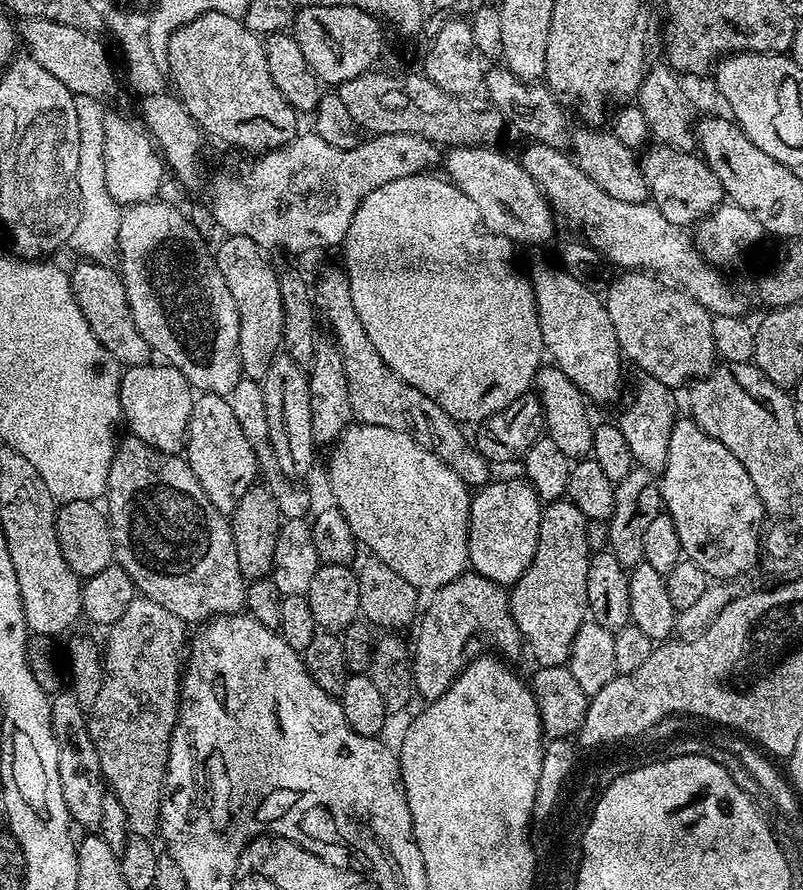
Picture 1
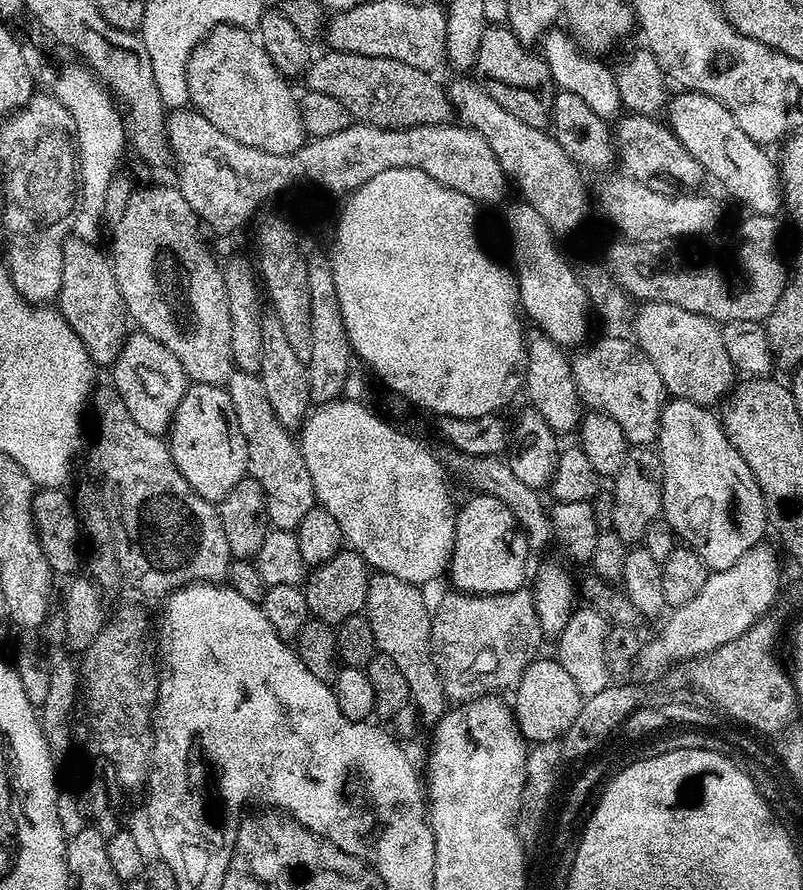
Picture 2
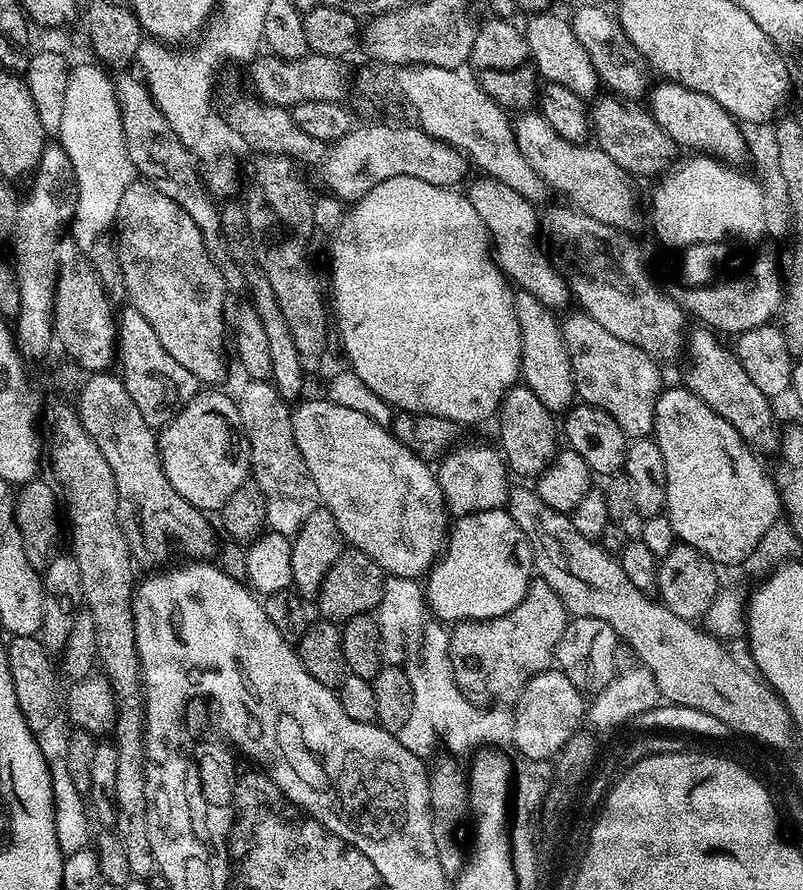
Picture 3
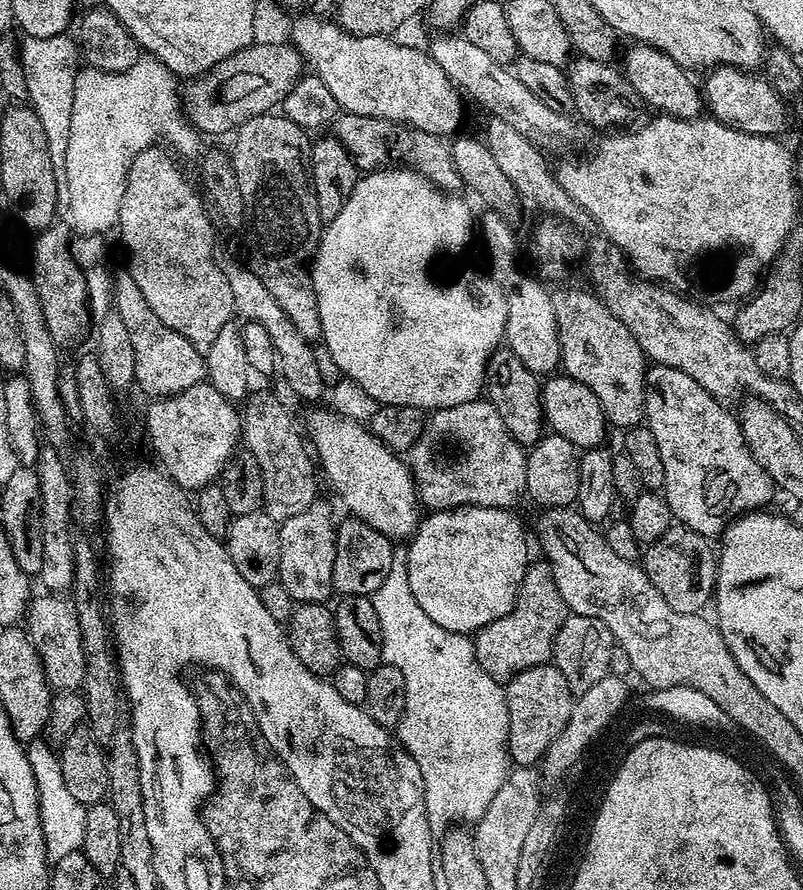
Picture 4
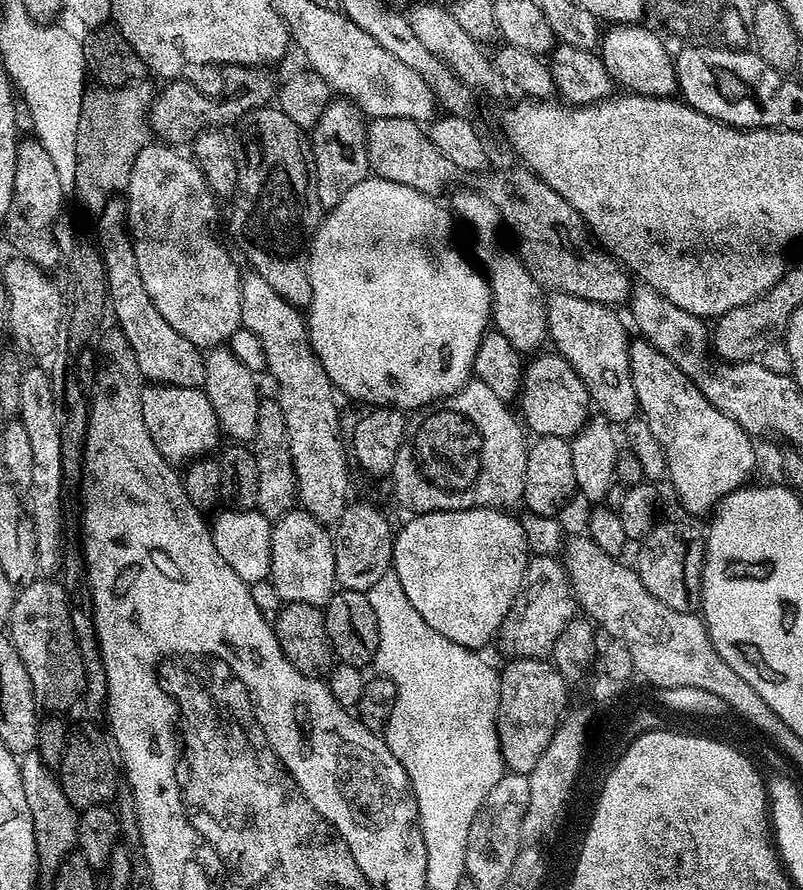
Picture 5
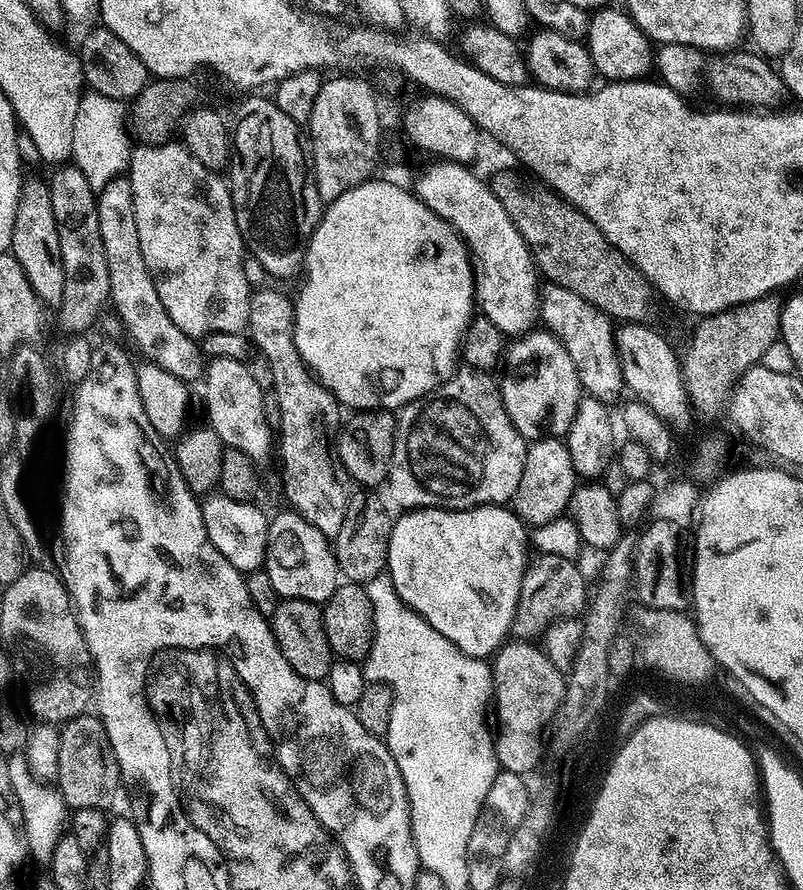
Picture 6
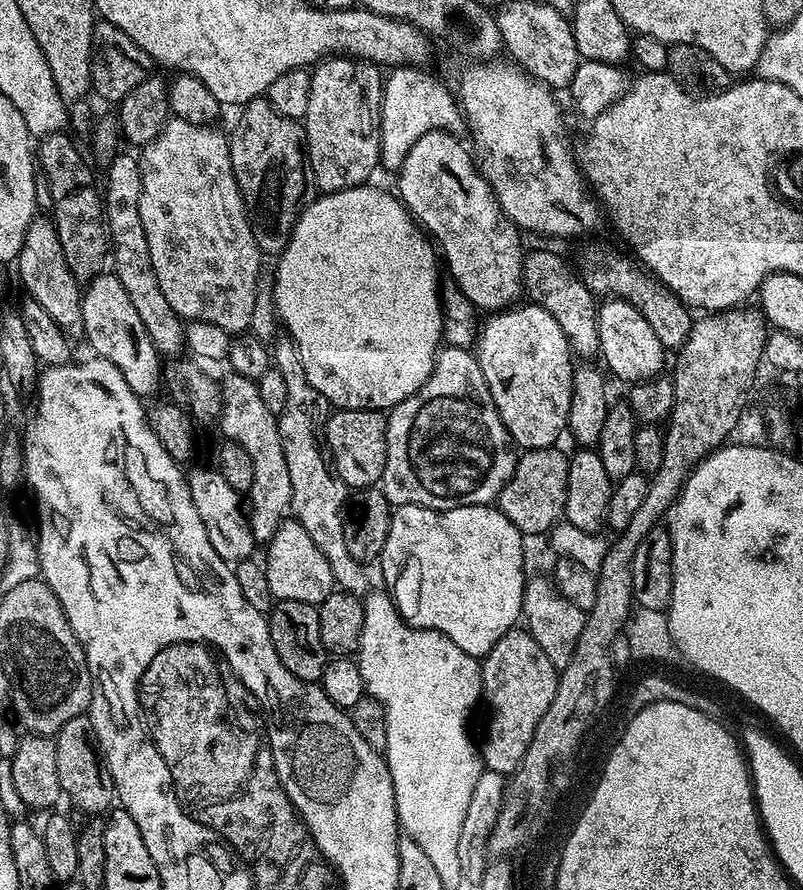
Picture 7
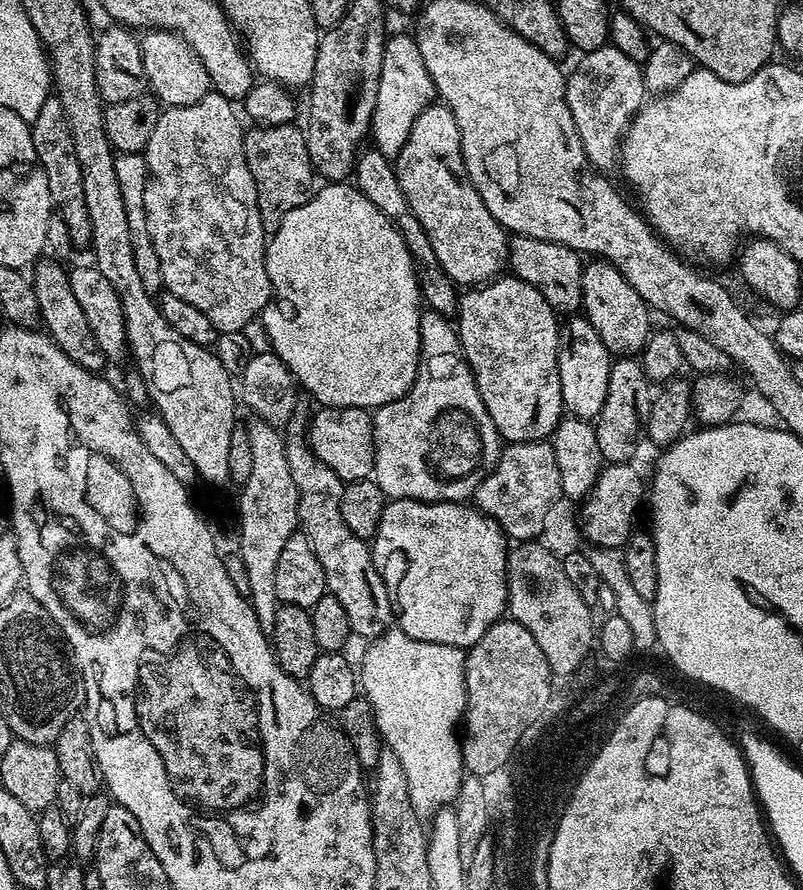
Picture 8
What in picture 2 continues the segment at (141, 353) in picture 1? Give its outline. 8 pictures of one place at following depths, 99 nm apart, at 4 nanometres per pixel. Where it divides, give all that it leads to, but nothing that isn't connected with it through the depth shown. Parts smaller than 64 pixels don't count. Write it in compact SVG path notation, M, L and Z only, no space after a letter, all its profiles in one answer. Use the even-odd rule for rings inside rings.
M73 235L64 241L62 254L62 286L58 297L58 311L86 346L93 365L111 366L130 335L130 317L124 311L124 299L118 290L112 262L96 249L90 240Z

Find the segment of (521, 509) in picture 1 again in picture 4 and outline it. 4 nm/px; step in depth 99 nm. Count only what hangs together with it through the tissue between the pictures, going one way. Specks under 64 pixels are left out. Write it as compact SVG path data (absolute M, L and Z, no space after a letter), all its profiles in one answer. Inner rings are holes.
M448 508L444 512L433 511L415 529L408 548L406 563L410 590L418 598L418 606L451 632L475 634L490 622L502 618L516 603L520 583L528 570L528 536L520 525L515 511L506 508Z

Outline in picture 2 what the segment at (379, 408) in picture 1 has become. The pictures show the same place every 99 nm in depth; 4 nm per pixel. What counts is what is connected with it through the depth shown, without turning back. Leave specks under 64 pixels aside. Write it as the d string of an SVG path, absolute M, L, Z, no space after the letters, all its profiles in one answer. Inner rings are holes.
M448 450L448 453L442 456L442 463L452 476L454 474L462 483L469 484L473 488L471 490L473 493L501 500L524 529L529 549L544 548L548 543L550 545L553 543L552 518L546 504L544 508L543 502L540 501L541 493L535 488L526 486L526 482L521 482L515 476L514 470L510 470L507 459L500 456L471 456L459 450Z

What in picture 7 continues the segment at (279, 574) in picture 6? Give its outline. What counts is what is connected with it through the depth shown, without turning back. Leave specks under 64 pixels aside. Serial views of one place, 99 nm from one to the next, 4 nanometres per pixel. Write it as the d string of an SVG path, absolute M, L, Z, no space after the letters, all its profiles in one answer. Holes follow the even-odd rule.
M287 518L279 524L272 539L267 541L268 561L262 567L266 574L266 582L270 586L270 594L276 600L293 600L319 606L334 591L336 579L330 570L330 562L326 562L326 554L314 546L314 538L306 534L306 530L294 518Z

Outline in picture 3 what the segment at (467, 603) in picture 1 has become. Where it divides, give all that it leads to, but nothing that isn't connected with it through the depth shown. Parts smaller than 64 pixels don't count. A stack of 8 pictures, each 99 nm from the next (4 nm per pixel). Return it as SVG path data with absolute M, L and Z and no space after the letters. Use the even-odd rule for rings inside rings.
M536 578L529 583L528 593L514 606L514 610L495 616L492 620L459 621L448 638L448 653L458 686L469 700L487 702L492 706L515 705L528 679L553 667L556 643L558 638L562 638L562 630L566 630L569 619L570 613L556 591L544 580Z

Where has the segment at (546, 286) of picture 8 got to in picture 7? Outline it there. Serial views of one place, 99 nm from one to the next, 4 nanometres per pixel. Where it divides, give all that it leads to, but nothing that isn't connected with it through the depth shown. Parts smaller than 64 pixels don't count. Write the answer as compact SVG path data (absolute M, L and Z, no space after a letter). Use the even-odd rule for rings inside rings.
M540 248L537 252L529 251L524 258L523 291L527 299L533 304L541 304L562 326L562 334L566 334L568 347L577 357L596 356L600 350L598 342L598 326L596 325L597 297L584 284L583 279L556 252L547 252ZM577 276L577 277L576 277Z

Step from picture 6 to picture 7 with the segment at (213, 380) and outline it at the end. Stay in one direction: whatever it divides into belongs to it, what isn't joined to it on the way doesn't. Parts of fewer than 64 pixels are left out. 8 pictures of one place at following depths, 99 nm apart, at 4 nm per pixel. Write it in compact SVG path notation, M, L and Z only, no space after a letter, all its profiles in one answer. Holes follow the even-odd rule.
M233 372L220 380L221 407L218 425L222 436L246 450L254 471L254 480L246 493L246 515L255 541L267 542L281 521L291 511L290 474L287 473L285 455L282 453L281 434L277 428L277 415L268 408L258 390L259 385Z

